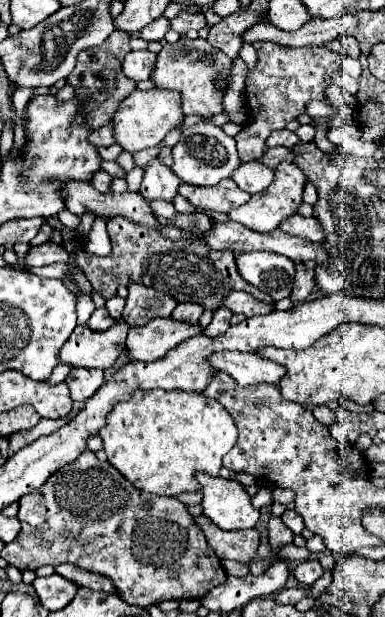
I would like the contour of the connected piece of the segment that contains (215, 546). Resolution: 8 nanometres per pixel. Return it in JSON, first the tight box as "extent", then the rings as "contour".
{"extent":[196,516,260,566],"contour":[[[198,516],[196,524],[202,528],[208,544],[220,556],[220,560],[236,560],[246,566],[250,566],[256,560],[256,550],[260,544],[260,536],[256,528],[226,532],[210,524],[208,516]]]}

